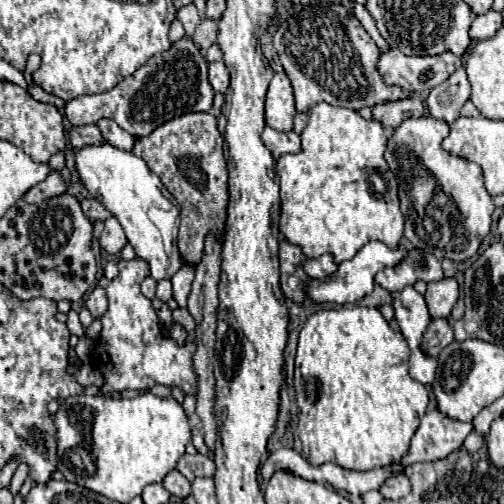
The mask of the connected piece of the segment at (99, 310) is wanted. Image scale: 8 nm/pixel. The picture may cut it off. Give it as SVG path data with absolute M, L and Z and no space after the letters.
M96 287L96 289L88 295L88 299L86 299L86 303L84 303L84 305L88 307L88 311L92 313L92 317L94 317L94 319L100 319L100 317L106 313L106 309L108 309L106 291L104 291L102 287Z

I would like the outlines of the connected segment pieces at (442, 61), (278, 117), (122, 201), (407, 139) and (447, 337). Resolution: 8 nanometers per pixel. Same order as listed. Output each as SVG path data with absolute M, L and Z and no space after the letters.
M390 49L384 53L376 69L386 85L396 85L408 93L422 93L444 83L458 67L462 67L460 57L446 51L440 55L410 57L400 49Z
M276 73L266 95L266 125L276 131L292 131L296 115L292 85L286 73Z
M110 143L86 145L86 147L78 149L76 151L76 171L78 171L82 185L92 193L92 197L98 199L120 221L120 225L128 237L128 243L134 247L136 255L142 257L144 261L148 261L150 275L156 281L170 279L172 277L170 273L178 271L182 261L180 261L180 257L172 257L166 251L160 231L148 219L148 213L146 213L150 205L158 205L162 209L172 207L172 203L162 195L164 187L162 187L160 177L156 173L152 173L140 157L136 157L128 151L116 149Z
M422 115L418 119L406 119L396 131L394 135L388 139L388 145L386 145L386 161L390 165L390 169L398 173L400 171L399 162L396 159L396 149L398 147L408 147L422 163L428 171L432 171L432 175L438 179L442 191L446 195L450 195L454 199L454 203L458 205L460 213L462 213L462 219L464 219L464 229L472 235L472 237L480 237L484 239L488 233L490 233L490 225L492 225L492 211L494 211L494 205L492 205L492 199L490 195L486 193L484 189L484 181L482 181L482 167L468 161L468 159L462 159L458 155L452 155L448 151L442 149L442 139L448 137L450 133L450 125L442 119L436 119L432 115Z
M432 319L432 323L428 325L424 337L422 337L422 343L420 343L420 349L434 357L434 355L440 355L440 351L450 345L454 341L454 335L452 335L452 327L446 319Z

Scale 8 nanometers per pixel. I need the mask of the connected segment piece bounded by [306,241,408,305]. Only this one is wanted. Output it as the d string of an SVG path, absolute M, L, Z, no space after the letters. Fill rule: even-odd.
M370 241L370 243L364 245L350 261L342 261L342 263L338 265L338 271L336 271L334 275L330 275L328 279L324 279L324 281L312 279L312 281L308 283L306 295L312 297L312 299L318 301L318 303L340 303L340 305L344 305L344 303L356 303L356 301L360 301L364 295L370 293L370 285L374 283L374 275L376 275L380 269L384 269L384 267L396 267L398 263L404 261L406 255L408 255L408 249L402 249L402 247L390 249L390 247L386 247L384 243L380 243L380 241Z

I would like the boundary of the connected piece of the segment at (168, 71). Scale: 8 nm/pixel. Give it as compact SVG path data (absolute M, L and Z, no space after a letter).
M186 35L172 43L162 55L150 57L134 75L120 81L114 89L100 95L80 95L64 105L64 117L72 125L98 123L100 119L116 121L126 133L146 137L162 123L186 115L212 109L214 89L208 83L208 61L198 45Z

